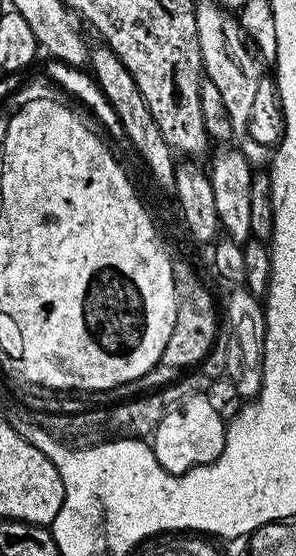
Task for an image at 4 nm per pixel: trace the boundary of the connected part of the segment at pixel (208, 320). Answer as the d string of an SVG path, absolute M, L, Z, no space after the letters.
M172 257L171 267L173 288L177 296L177 320L173 324L173 333L169 335L169 344L165 344L162 365L173 366L176 371L183 372L188 368L198 367L209 356L215 338L221 331L221 314L218 309L215 311L215 298L211 295L210 288L199 279L199 274L191 267L189 259Z

